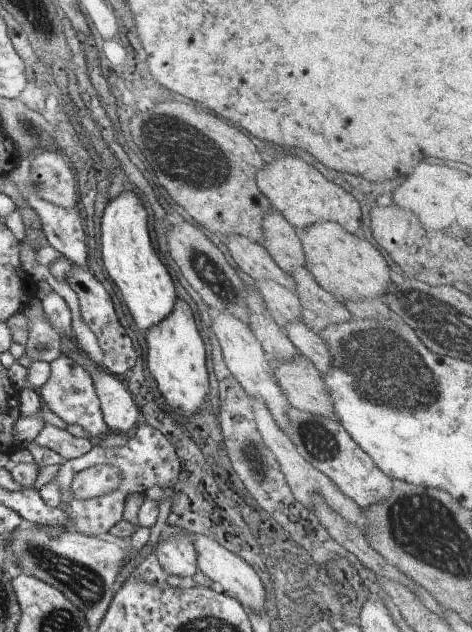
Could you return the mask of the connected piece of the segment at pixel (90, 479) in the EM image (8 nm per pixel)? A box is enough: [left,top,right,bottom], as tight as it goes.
[70,465,122,500]

